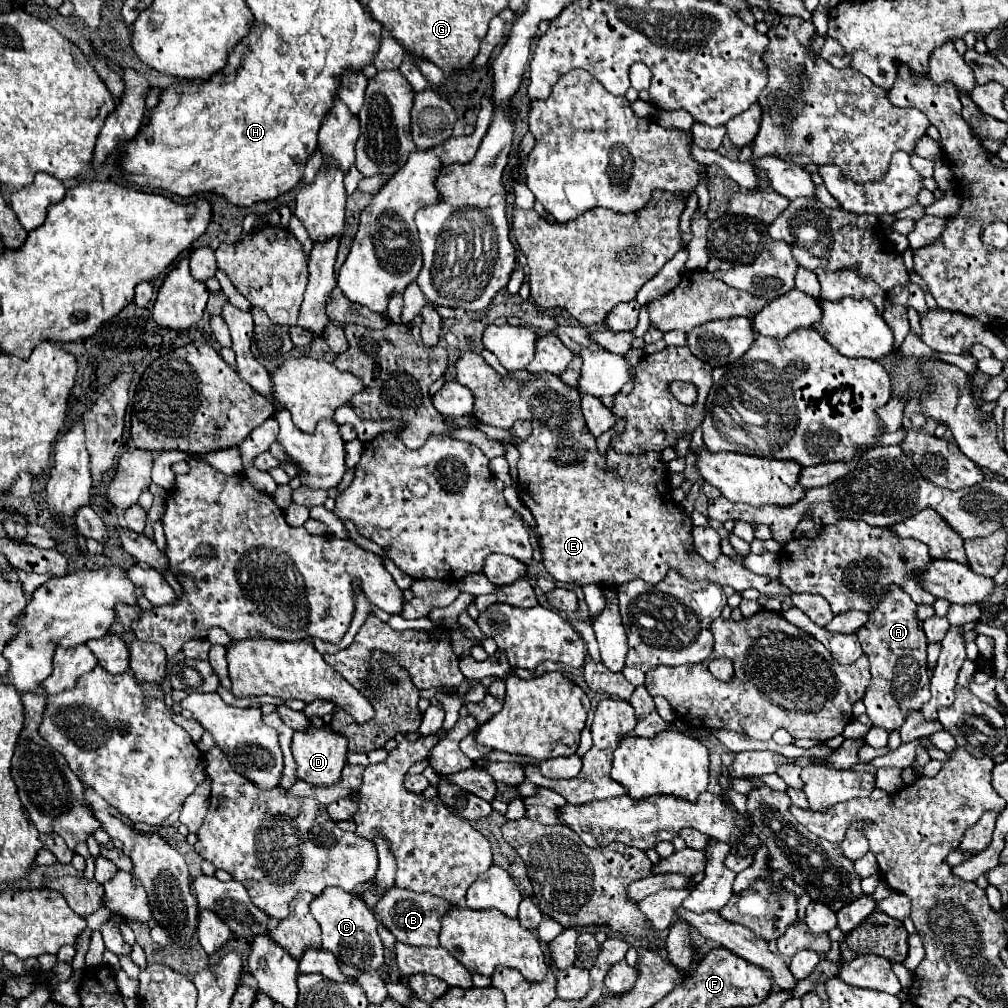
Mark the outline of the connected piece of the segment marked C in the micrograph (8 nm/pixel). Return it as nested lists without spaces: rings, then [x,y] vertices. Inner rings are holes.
[[[327,887],[313,899],[311,913],[321,927],[323,949],[337,957],[337,963],[345,975],[355,977],[383,965],[383,945],[377,935],[377,919],[373,911],[365,907],[365,901],[359,895],[347,893],[341,887]]]

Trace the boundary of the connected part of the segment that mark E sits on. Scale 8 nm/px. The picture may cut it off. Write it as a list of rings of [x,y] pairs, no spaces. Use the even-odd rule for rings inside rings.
[[[467,351],[457,359],[457,381],[473,391],[475,407],[473,417],[485,425],[509,431],[515,421],[531,421],[533,431],[525,441],[515,441],[515,447],[521,455],[519,459],[519,485],[517,493],[521,501],[529,507],[537,521],[537,531],[543,543],[543,563],[549,575],[561,583],[587,585],[597,583],[603,589],[615,589],[625,581],[641,579],[645,583],[659,583],[669,569],[681,573],[689,581],[711,581],[717,585],[729,585],[737,593],[755,587],[759,593],[789,595],[789,589],[775,579],[761,577],[735,563],[727,555],[719,555],[715,563],[707,563],[693,545],[691,517],[671,499],[671,483],[667,477],[667,463],[661,459],[661,453],[631,455],[619,453],[609,447],[603,453],[597,451],[597,439],[593,439],[583,413],[581,413],[581,395],[575,387],[561,383],[553,373],[529,373],[527,369],[511,371],[499,375],[479,353]]]

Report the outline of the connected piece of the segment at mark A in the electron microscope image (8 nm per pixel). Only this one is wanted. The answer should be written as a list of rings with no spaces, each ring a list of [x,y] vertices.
[[[889,587],[877,609],[869,613],[869,623],[857,631],[857,637],[871,663],[871,685],[863,697],[867,715],[873,725],[883,727],[889,733],[901,729],[905,719],[931,699],[927,639],[917,619],[917,605],[899,587]]]

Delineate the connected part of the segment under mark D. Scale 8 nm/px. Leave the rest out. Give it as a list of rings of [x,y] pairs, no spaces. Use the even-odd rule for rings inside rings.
[[[329,727],[309,729],[309,735],[293,735],[291,751],[297,763],[297,779],[307,781],[311,785],[333,785],[341,781],[341,771],[347,763],[347,743],[343,737],[333,735]]]

